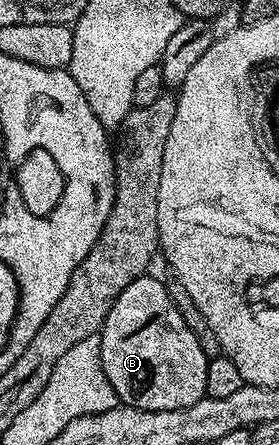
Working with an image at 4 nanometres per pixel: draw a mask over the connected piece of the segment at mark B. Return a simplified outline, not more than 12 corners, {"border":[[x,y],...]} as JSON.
{"border":[[165,282],[116,297],[100,357],[119,404],[188,409],[210,360]]}

